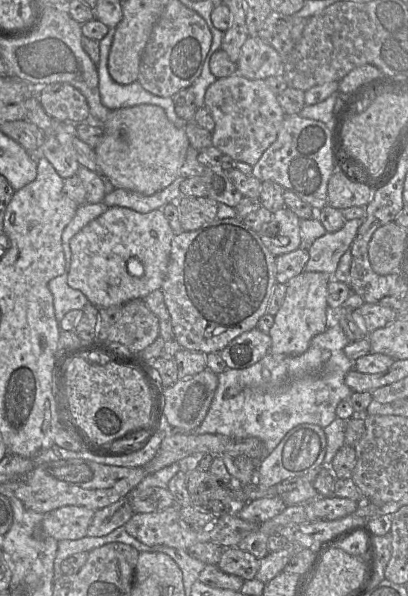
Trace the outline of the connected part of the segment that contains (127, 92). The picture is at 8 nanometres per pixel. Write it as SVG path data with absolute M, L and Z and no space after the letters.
M109 28L106 36L99 41L100 60L97 64L99 93L102 104L109 110L133 107L141 104L157 105L166 113L170 122L185 129L188 121L177 116L173 97L156 96L145 90L137 80L128 85L116 83L108 71L108 57L115 35L115 28Z

